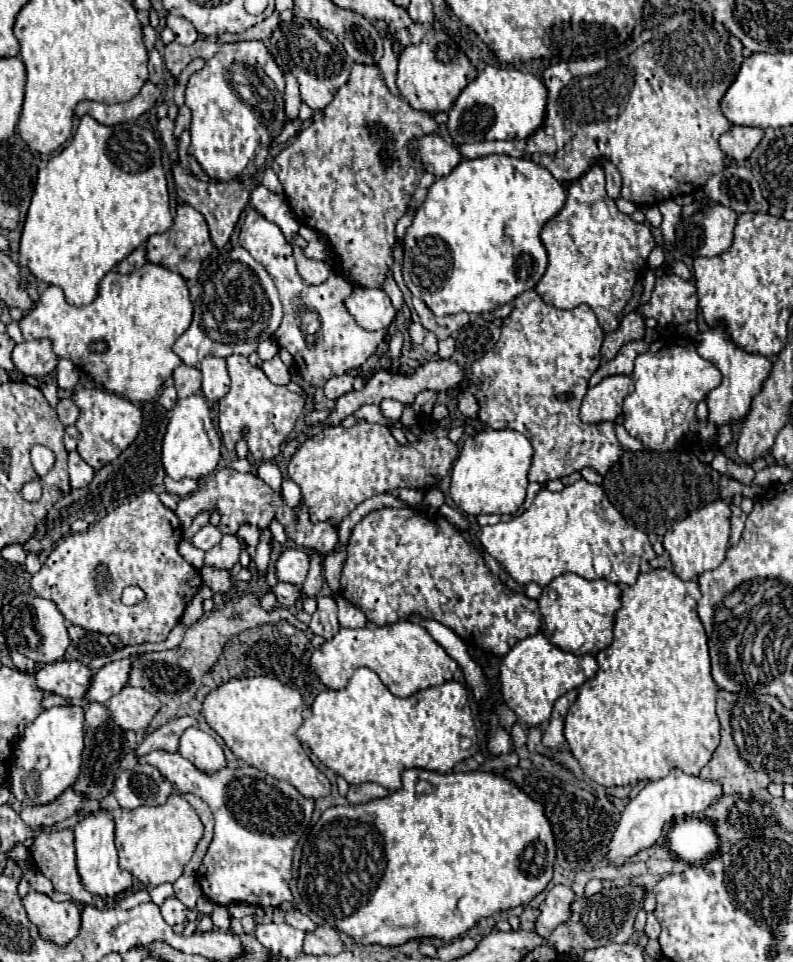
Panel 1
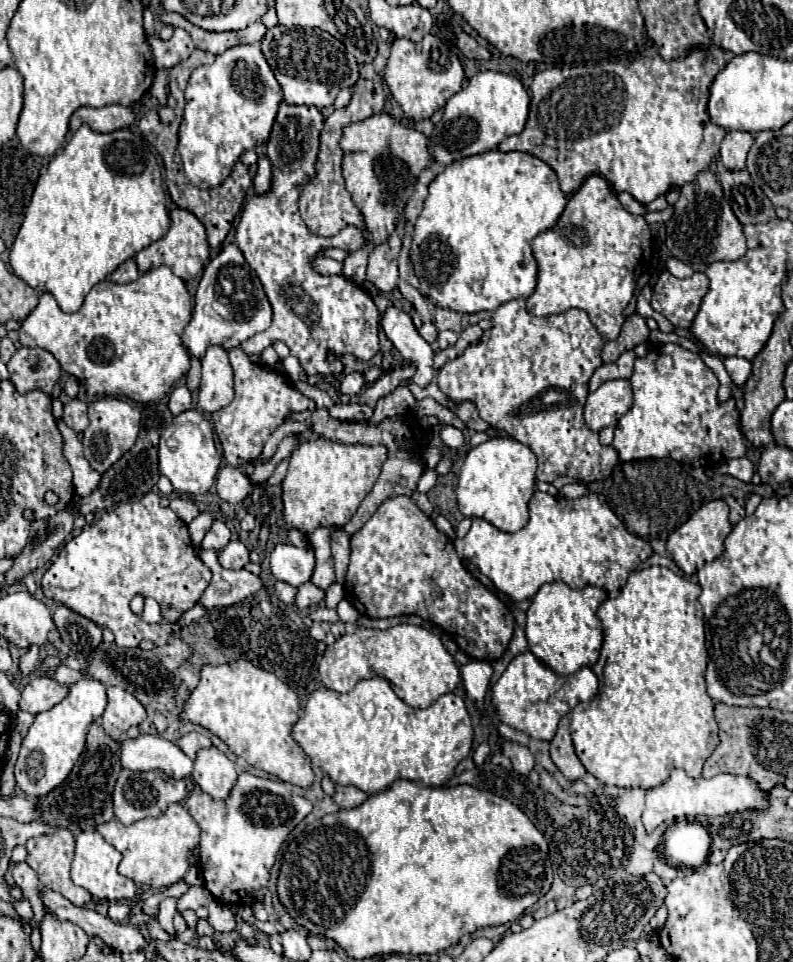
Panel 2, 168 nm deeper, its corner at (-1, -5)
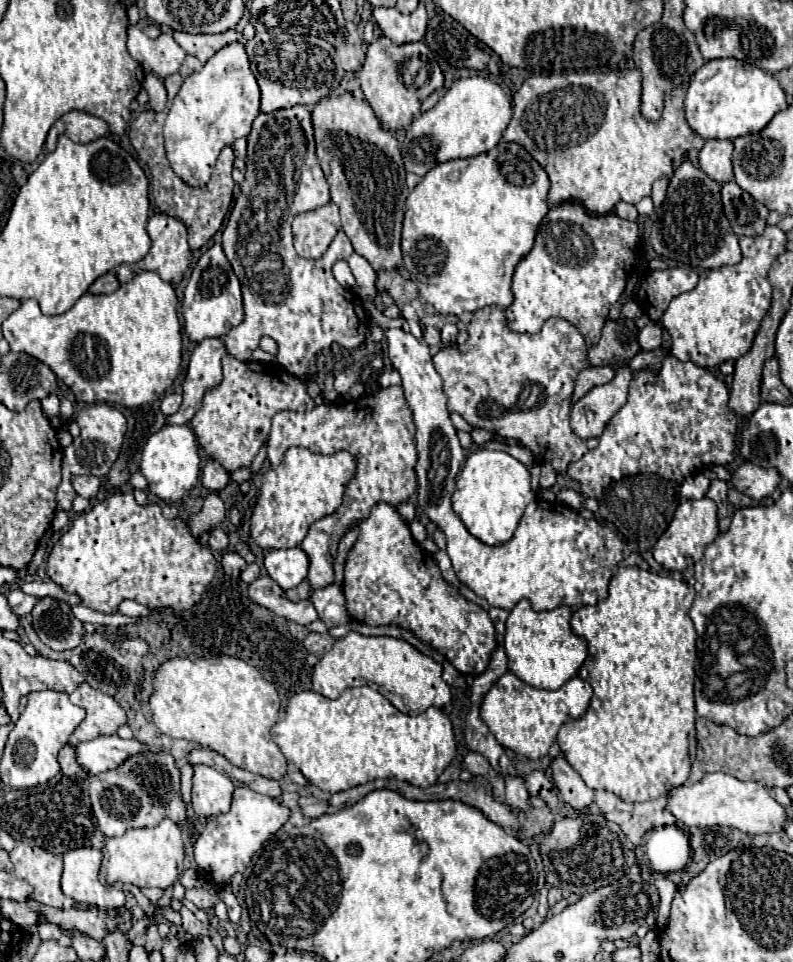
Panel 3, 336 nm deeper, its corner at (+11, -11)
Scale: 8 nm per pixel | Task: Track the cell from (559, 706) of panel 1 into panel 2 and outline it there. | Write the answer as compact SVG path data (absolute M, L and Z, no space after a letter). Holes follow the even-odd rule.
M569 716L561 718L559 730L555 734L555 738L551 740L551 760L555 762L555 766L561 770L561 774L567 780L579 780L587 774L585 766L581 764L581 760L575 754L573 742L571 742L571 734L569 734Z

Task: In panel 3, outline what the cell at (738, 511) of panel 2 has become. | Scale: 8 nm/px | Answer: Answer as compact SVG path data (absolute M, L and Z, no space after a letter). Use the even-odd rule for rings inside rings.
M713 480L711 482L711 488L707 492L707 496L717 504L719 508L719 518L725 518L729 512L727 512L727 482L723 480Z

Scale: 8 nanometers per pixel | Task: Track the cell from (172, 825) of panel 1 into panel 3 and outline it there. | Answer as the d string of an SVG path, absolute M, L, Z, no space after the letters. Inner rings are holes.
M163 818L155 828L127 830L119 838L105 838L107 848L107 882L109 884L135 884L139 888L157 886L169 888L179 876L179 864L185 856L181 828Z

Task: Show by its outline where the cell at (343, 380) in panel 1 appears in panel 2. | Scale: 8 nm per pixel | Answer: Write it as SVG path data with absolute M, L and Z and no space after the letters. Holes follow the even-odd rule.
M351 372L341 378L341 394L357 396L363 390L363 386L365 386L365 380L363 380L363 374L359 372Z

